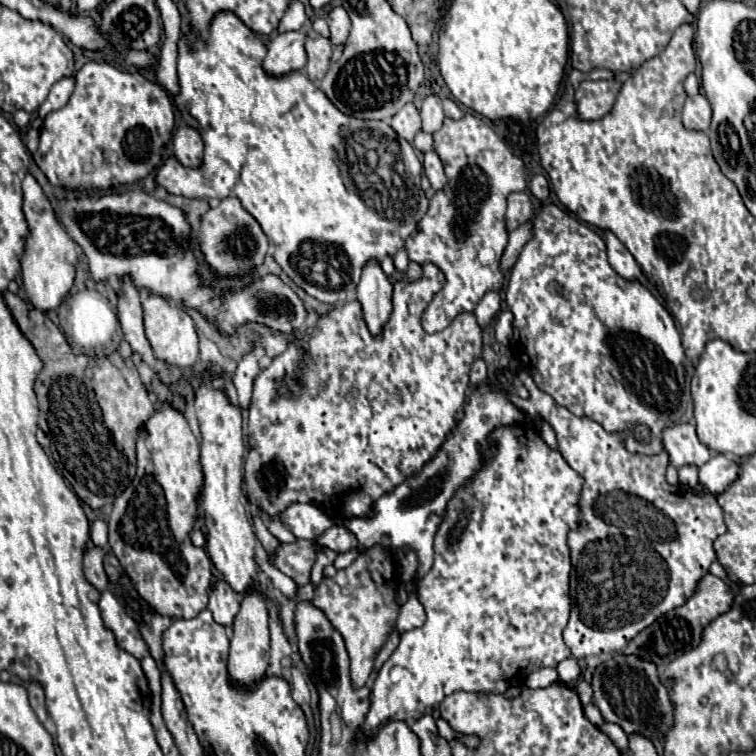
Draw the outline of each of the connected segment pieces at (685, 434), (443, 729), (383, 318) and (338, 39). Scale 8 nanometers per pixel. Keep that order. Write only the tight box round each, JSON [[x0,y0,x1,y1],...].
[[663,423,711,469],[436,717,465,742],[357,261,393,337],[327,7,351,47]]

